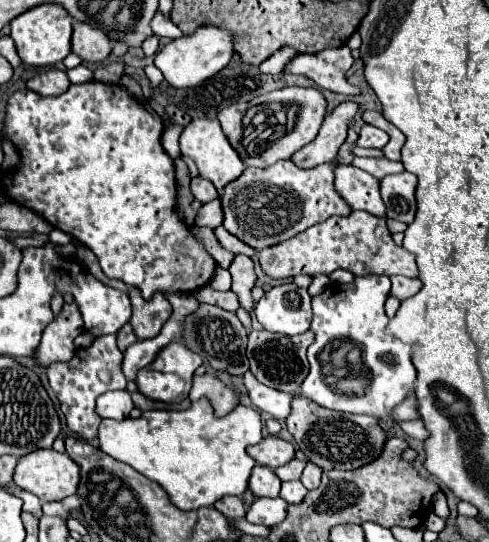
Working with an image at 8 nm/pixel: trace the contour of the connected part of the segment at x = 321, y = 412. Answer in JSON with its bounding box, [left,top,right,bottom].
[286,395,386,471]

